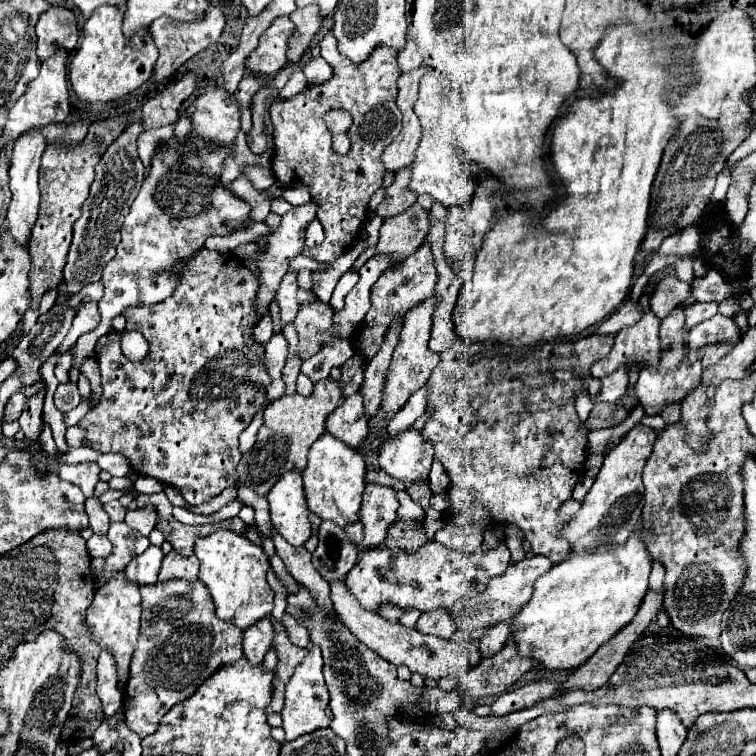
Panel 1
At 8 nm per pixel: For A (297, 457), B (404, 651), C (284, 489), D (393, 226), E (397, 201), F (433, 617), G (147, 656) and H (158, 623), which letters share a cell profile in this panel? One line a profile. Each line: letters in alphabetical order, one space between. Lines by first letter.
A
B
C
D
E
F
G H

